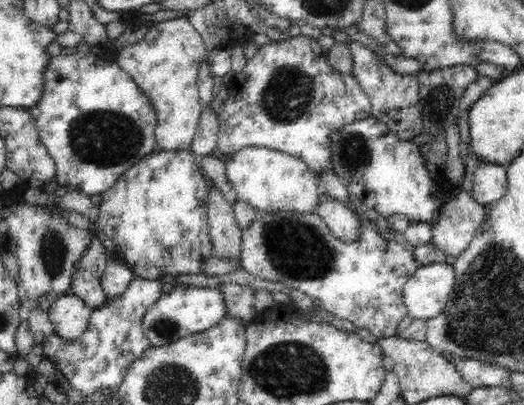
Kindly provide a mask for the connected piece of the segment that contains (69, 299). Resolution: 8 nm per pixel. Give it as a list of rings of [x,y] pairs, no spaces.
[[[71,293],[58,295],[48,309],[48,317],[55,326],[54,333],[67,342],[75,341],[88,329],[92,311],[79,296]]]

